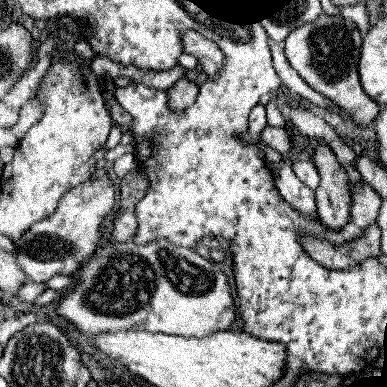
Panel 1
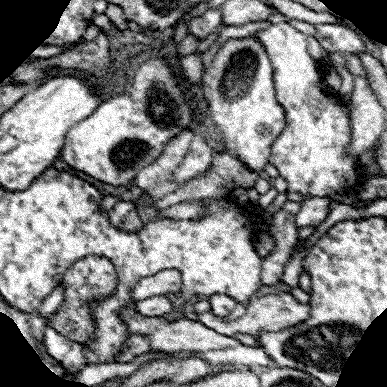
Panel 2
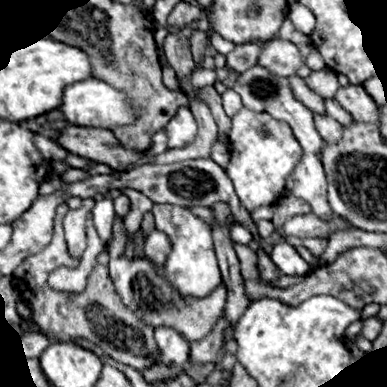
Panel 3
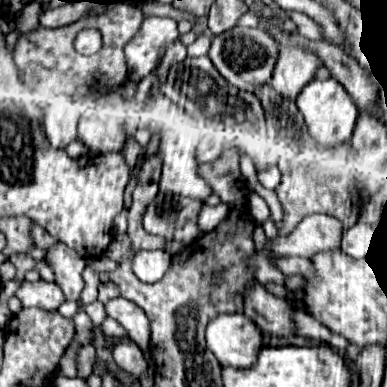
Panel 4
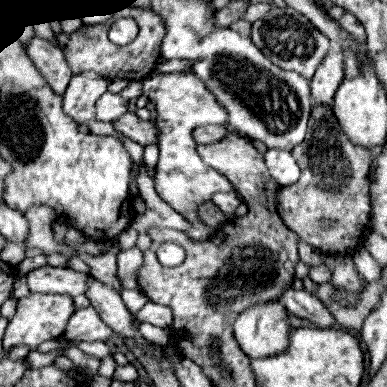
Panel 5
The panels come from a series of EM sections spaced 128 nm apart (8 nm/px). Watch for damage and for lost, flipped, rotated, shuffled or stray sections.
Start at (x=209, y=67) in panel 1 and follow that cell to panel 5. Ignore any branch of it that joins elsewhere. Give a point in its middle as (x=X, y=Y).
(x=333, y=186)

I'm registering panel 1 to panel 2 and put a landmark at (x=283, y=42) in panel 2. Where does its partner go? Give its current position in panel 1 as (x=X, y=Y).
(x=15, y=229)

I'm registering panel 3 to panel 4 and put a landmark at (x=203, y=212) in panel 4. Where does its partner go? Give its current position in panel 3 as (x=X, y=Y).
(x=151, y=189)

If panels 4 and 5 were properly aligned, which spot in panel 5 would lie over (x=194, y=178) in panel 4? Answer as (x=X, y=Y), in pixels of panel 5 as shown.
(x=211, y=165)

